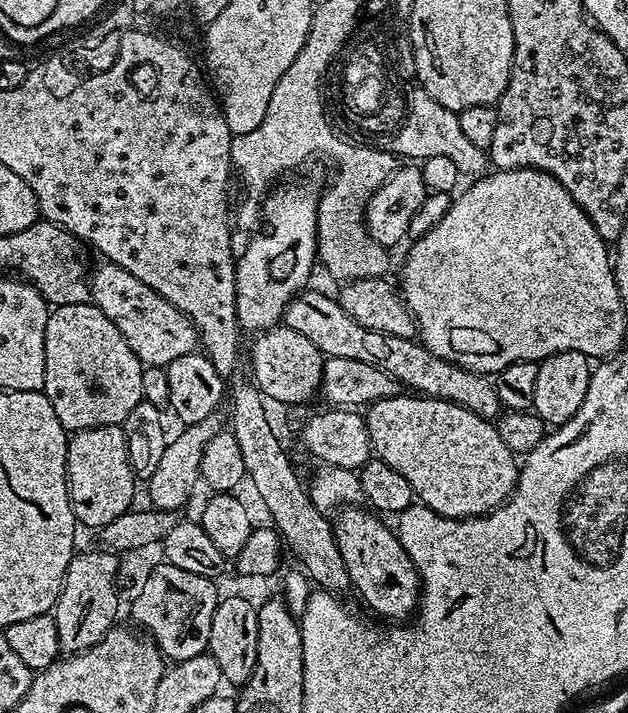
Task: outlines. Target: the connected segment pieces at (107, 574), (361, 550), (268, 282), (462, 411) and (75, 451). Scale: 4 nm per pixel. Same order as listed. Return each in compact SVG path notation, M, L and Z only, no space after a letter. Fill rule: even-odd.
M100 546L93 552L80 550L73 555L54 609L58 642L65 653L85 652L117 623L120 596L116 593L116 575L120 572L120 560L117 553Z
M349 506L339 509L334 516L338 550L342 554L342 562L346 562L346 574L350 574L352 588L360 591L361 598L377 612L375 615L388 622L404 622L415 613L420 603L420 575L410 554L406 554L395 531L389 525L387 528L379 519L383 520L375 511L364 506Z
M281 183L279 186L273 187L269 191L268 195L264 198L262 205L262 219L260 220L258 227L251 233L252 241L244 248L244 253L239 253L236 261L236 320L240 323L241 333L248 334L259 334L265 332L268 328L275 328L283 321L284 308L297 292L305 291L308 279L312 276L312 267L317 267L318 264L318 253L316 251L316 211L320 205L320 192L318 188L315 188L312 184L284 184Z
M401 394L367 405L366 419L375 459L398 470L410 482L413 497L446 518L464 520L468 516L484 516L504 503L516 488L516 479L520 477L517 453L502 442L489 417L474 414L461 404L419 394Z
M121 425L98 426L71 433L64 465L68 475L68 497L72 499L77 525L84 527L85 524L88 528L99 530L114 522L118 514L133 507L138 477L130 466L126 434Z

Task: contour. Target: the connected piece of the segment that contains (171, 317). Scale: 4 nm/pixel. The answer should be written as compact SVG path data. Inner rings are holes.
M100 262L97 268L95 265L90 276L90 300L118 326L118 334L126 338L126 346L134 350L145 366L163 368L174 362L174 358L197 351L198 333L190 318L162 298L162 294L150 290L146 282L138 282L130 270L122 270L122 266L107 262Z

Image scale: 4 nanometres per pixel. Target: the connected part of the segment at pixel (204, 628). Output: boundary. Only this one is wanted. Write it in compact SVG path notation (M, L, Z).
M160 562L143 582L132 604L132 616L167 659L175 662L207 651L210 625L220 601L215 584L211 577L191 574L167 562Z

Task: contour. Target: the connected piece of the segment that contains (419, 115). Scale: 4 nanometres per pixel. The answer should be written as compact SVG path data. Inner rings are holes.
M423 90L417 91L417 96L415 93L414 108L415 104L416 112L409 111L403 117L399 125L401 128L386 143L387 151L408 162L422 162L426 158L450 158L450 162L458 166L460 175L464 178L479 178L489 171L490 161L485 149L468 141L457 113L446 110L442 102L434 102L434 98L430 98L430 94Z

